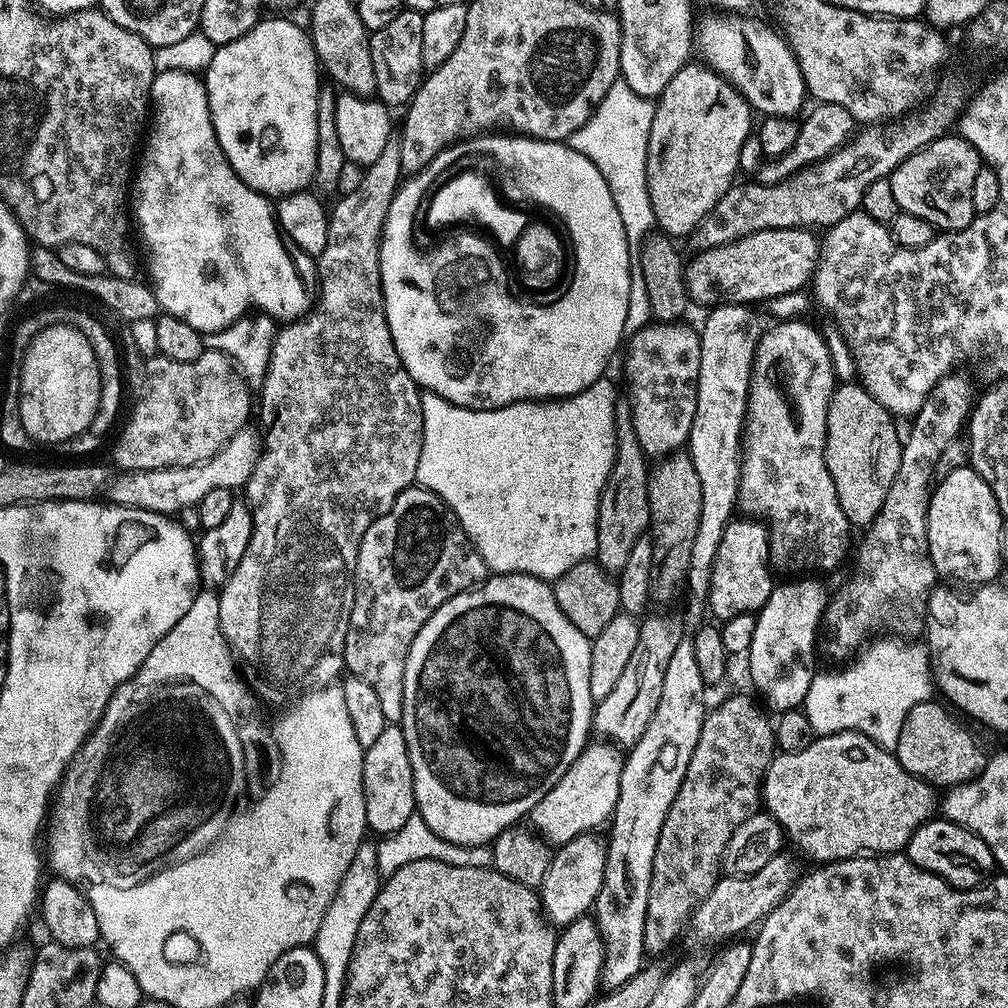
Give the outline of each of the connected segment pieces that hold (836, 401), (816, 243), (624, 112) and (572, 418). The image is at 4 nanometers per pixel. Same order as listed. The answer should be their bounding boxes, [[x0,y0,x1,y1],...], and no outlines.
[[824,383,902,526],[683,228,821,309],[566,78,656,246],[416,378,618,582]]

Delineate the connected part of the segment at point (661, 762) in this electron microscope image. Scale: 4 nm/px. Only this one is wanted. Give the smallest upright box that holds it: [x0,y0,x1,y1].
[594,636,706,990]

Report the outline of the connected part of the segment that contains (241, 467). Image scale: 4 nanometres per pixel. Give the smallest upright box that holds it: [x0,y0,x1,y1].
[157,426,258,517]

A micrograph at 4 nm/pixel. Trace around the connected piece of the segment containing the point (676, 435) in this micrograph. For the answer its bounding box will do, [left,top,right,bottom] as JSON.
[624,323,701,458]

